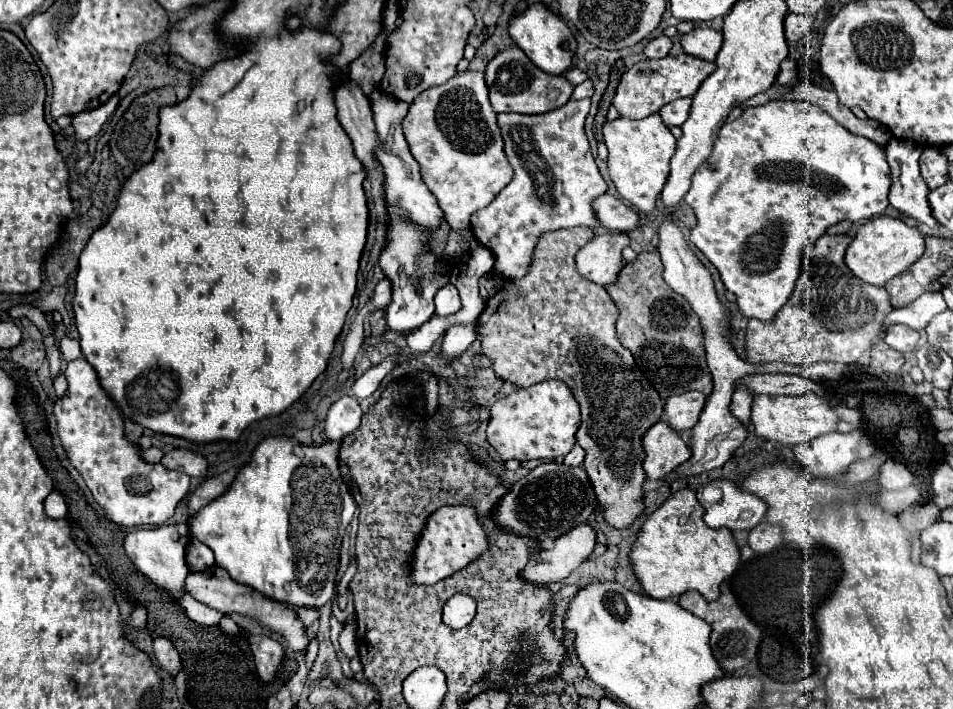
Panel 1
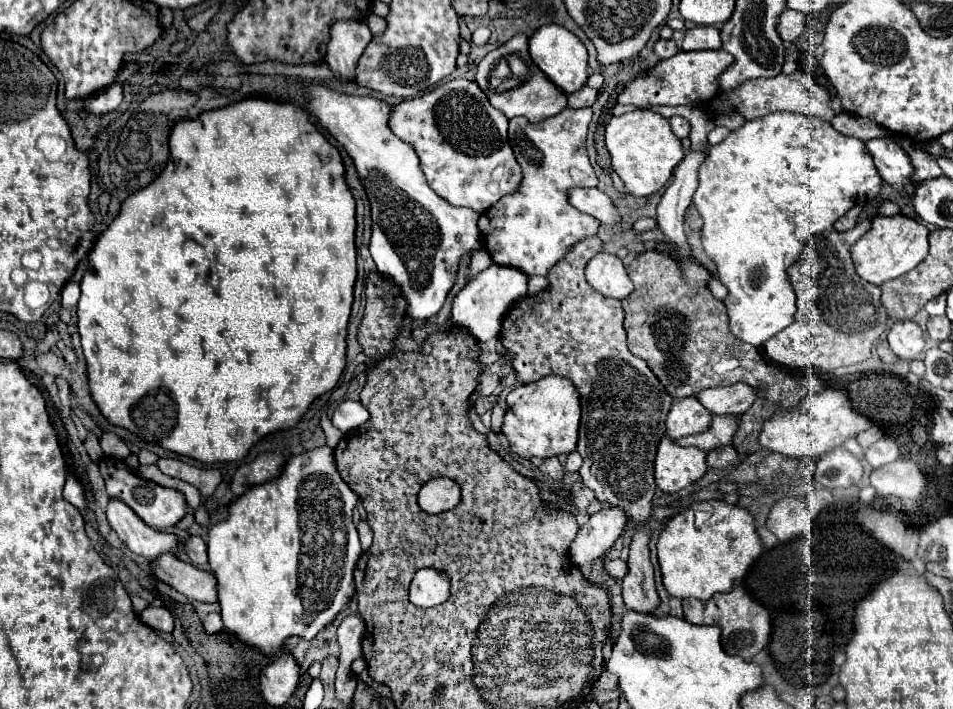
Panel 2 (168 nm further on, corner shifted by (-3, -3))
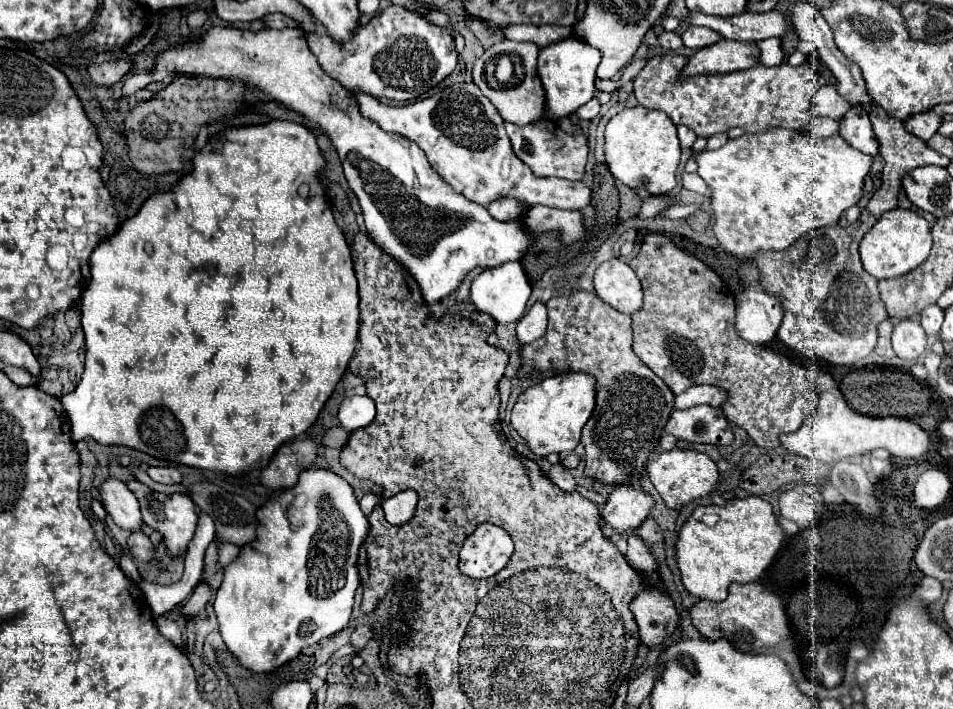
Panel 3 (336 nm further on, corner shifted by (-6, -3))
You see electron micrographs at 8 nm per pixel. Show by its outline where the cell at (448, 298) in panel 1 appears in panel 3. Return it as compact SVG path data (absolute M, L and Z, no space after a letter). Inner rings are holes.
M509 261L497 269L485 269L481 275L475 277L473 287L471 287L471 295L469 295L469 299L477 311L491 315L501 325L519 321L527 309L529 297L531 297L531 285L527 281L519 261Z

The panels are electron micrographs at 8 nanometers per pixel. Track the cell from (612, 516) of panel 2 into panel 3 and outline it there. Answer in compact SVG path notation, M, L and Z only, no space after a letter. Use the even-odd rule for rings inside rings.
M619 485L609 495L603 507L603 525L613 533L623 535L629 529L639 527L653 507L653 499L641 491L627 485Z

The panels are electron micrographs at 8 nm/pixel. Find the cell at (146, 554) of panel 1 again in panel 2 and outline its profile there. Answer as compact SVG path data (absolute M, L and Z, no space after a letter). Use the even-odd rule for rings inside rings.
M110 499L106 515L112 529L118 533L118 537L126 543L126 547L132 553L138 553L148 561L156 559L164 551L178 555L176 537L148 527L124 501Z

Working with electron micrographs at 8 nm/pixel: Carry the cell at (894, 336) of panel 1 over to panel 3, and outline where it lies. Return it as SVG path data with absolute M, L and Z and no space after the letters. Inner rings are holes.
M903 319L895 325L893 335L891 335L891 343L893 343L897 357L907 359L907 361L915 361L923 355L923 351L927 347L927 335L917 321Z

